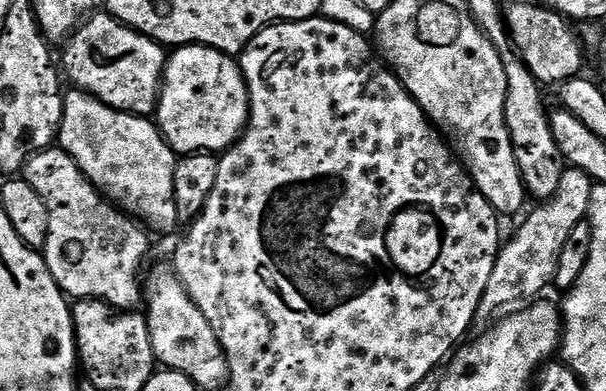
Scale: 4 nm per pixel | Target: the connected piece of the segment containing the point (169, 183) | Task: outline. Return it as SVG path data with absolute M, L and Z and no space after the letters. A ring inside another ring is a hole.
M74 89L64 99L60 147L74 158L76 165L96 190L101 191L111 203L127 215L145 224L151 232L159 231L162 235L170 235L180 227L177 201L174 200L176 152L158 130L157 122L140 115L130 115L127 111L118 111L107 103L101 103L92 95ZM74 99L78 99L82 107L74 107Z

